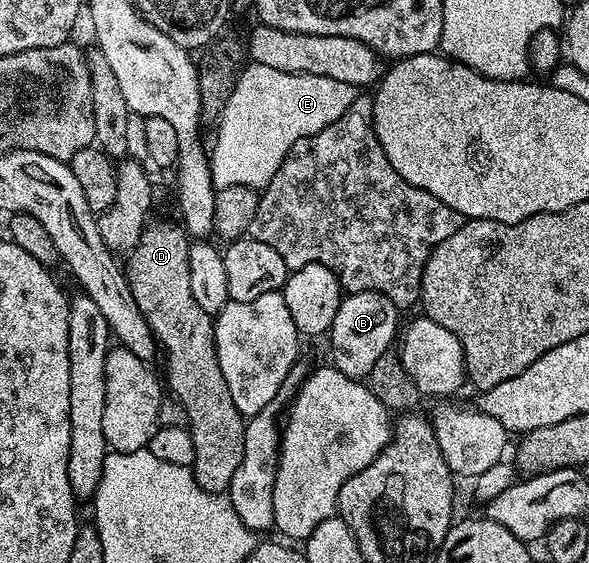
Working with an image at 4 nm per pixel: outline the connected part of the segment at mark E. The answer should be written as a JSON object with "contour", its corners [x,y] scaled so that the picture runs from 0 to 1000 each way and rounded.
{"contour":[[[433,110],[419,119],[397,140],[397,155],[368,218],[370,247],[363,259],[360,252],[355,268],[360,320],[370,337],[401,327],[450,334],[492,274],[496,256],[577,213],[601,187],[604,172],[604,155],[584,149],[584,142],[475,128],[475,121]]]}

